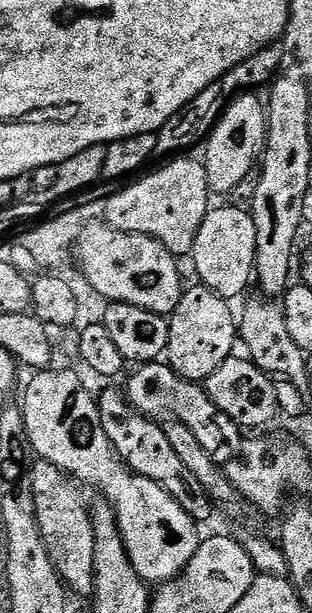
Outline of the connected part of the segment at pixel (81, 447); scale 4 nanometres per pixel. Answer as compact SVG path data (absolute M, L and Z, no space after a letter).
M47 368L45 371L35 372L34 378L26 385L26 394L20 398L24 423L28 427L28 439L32 443L35 454L41 460L48 463L56 463L64 472L69 473L75 481L90 485L95 485L103 493L105 500L114 511L114 516L118 519L118 530L122 536L122 542L126 548L126 554L130 557L132 567L142 580L147 583L167 583L174 578L180 577L189 561L198 549L200 534L198 535L199 526L154 481L144 479L138 473L133 473L131 469L118 457L114 448L110 446L108 435L104 435L102 424L100 423L100 411L95 394L86 390L86 385L70 369Z

